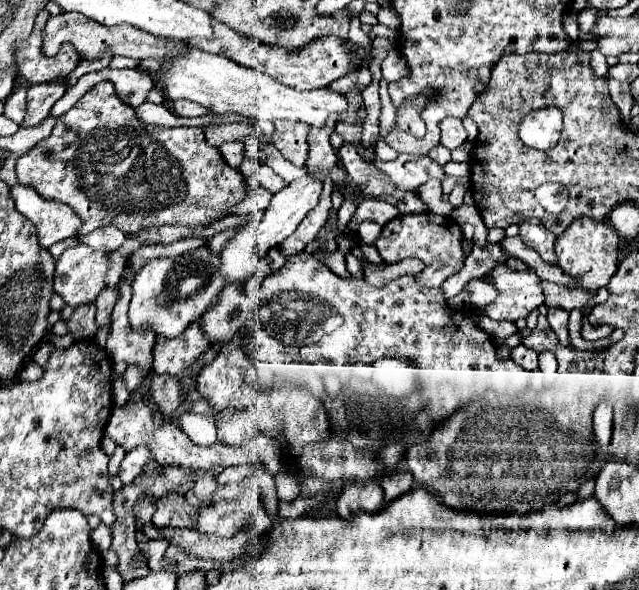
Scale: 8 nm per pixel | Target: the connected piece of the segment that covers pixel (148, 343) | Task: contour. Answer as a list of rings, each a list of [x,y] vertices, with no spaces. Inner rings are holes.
[[[132,267],[126,269],[126,279],[120,287],[120,299],[112,311],[112,331],[106,343],[106,351],[112,355],[114,361],[132,363],[144,371],[148,377],[150,363],[152,363],[152,347],[156,333],[148,325],[142,329],[130,329],[128,323],[128,303],[130,303],[130,285],[134,281],[136,271]]]

